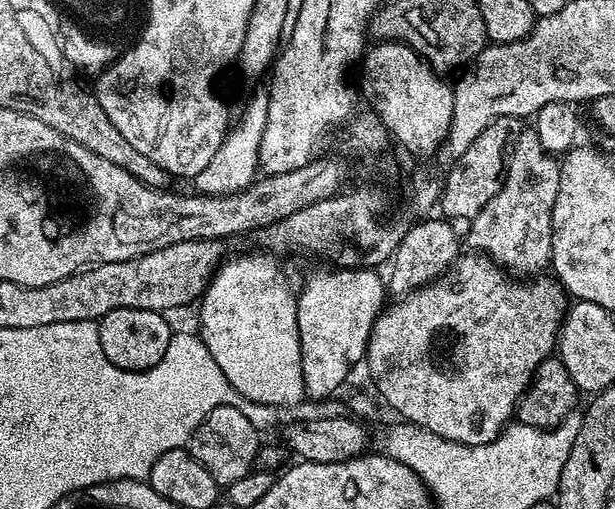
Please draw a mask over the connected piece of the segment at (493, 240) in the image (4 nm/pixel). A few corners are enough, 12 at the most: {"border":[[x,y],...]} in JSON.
{"border":[[534,129],[512,143],[468,247],[517,276],[551,261],[559,162]]}

